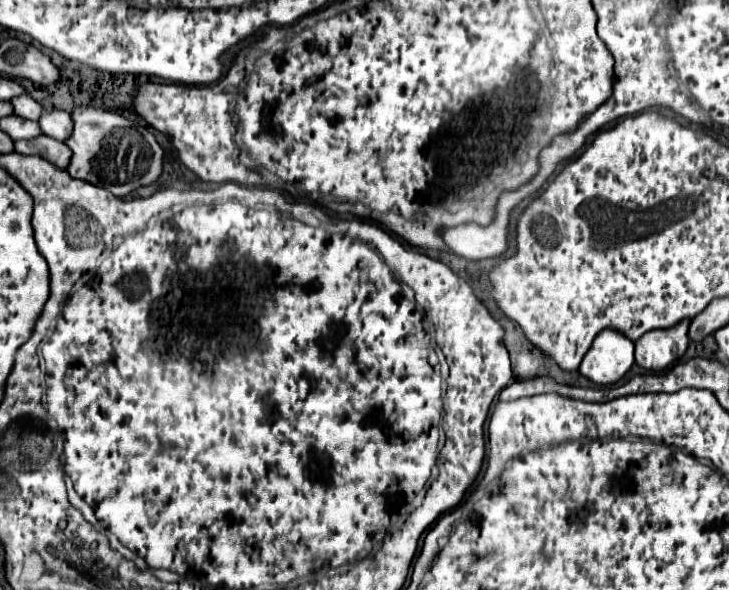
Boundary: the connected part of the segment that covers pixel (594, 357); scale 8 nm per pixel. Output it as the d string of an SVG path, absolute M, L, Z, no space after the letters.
M605 330L605 334L599 334L593 340L593 346L587 350L587 354L579 366L579 372L593 384L611 386L611 384L619 382L629 372L631 366L633 366L633 342L627 336L617 334L617 330Z

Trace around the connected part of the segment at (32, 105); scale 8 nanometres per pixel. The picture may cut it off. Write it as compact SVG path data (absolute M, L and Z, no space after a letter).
M21 94L21 96L15 96L11 98L11 106L13 106L13 112L21 118L27 118L27 120L37 120L39 114L41 114L41 104L35 102L31 96L27 94Z

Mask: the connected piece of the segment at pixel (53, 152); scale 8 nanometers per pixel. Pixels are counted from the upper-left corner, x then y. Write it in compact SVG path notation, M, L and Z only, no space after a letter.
M39 134L37 138L31 138L31 140L15 140L13 146L15 146L15 152L19 154L41 156L61 168L67 168L71 158L69 148L63 142L57 142L55 138L49 138L45 134Z

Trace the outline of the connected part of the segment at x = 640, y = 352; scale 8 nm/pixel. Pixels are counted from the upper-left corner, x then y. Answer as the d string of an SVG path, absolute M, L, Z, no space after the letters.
M689 322L673 326L673 330L653 330L635 344L635 364L649 372L661 372L673 366L687 350Z

